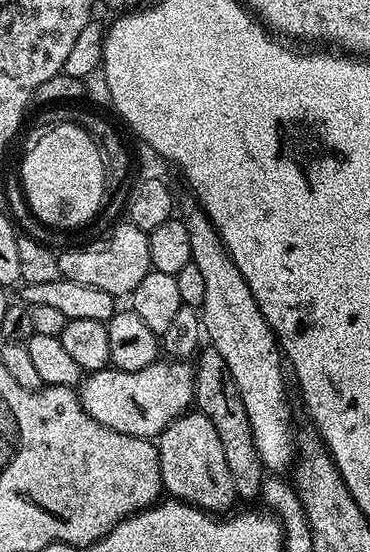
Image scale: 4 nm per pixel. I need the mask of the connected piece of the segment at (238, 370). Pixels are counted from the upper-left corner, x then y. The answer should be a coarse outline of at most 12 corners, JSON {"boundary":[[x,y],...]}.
{"boundary":[[205,213],[184,217],[201,326],[266,473],[295,463],[277,335]]}

